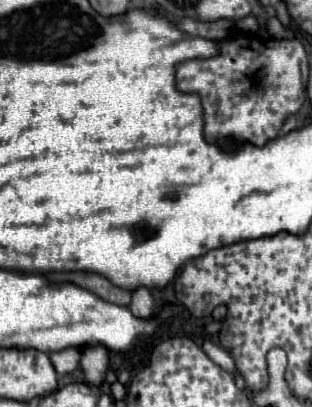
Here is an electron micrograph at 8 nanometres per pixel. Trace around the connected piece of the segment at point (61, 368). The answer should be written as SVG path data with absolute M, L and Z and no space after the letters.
M71 348L71 350L61 350L59 354L51 354L49 358L51 358L57 374L67 374L67 372L73 372L77 368L79 356L81 356L81 352Z

